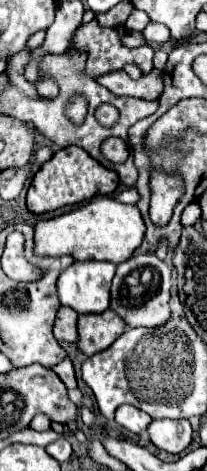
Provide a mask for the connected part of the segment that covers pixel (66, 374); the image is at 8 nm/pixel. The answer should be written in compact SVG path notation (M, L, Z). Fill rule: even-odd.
M64 358L60 364L56 364L56 366L52 366L52 370L60 376L60 380L64 382L64 386L66 388L76 388L76 378L74 378L74 368L72 368L72 362L70 362L70 358Z

